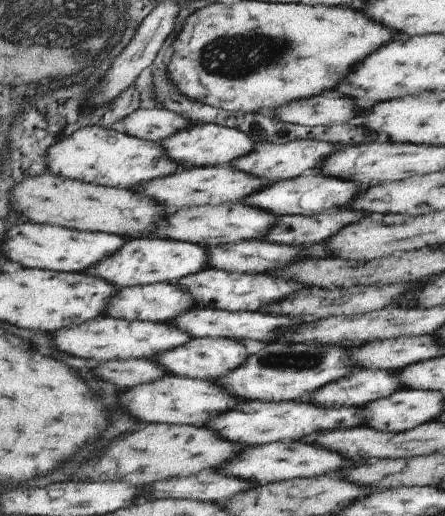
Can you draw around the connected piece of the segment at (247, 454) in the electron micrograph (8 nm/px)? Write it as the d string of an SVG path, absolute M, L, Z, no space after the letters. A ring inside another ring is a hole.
M280 441L280 443L268 443L268 445L256 445L244 449L244 455L240 459L232 459L232 463L226 463L220 467L220 471L226 476L248 480L256 484L269 484L294 478L313 478L323 475L336 475L346 466L354 466L343 455L336 452L326 451L317 445L306 443L294 443L294 441Z

